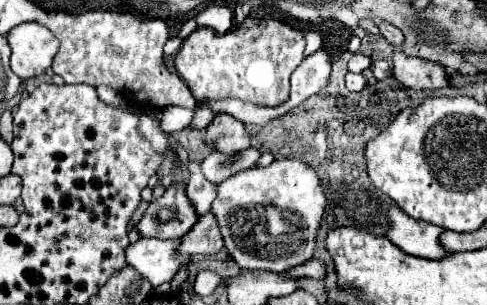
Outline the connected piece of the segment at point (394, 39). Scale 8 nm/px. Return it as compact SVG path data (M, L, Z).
M376 21L376 23L378 23L378 27L380 27L382 37L384 37L390 45L394 45L394 47L402 47L402 45L404 45L404 33L402 33L398 27L390 25L388 21Z

